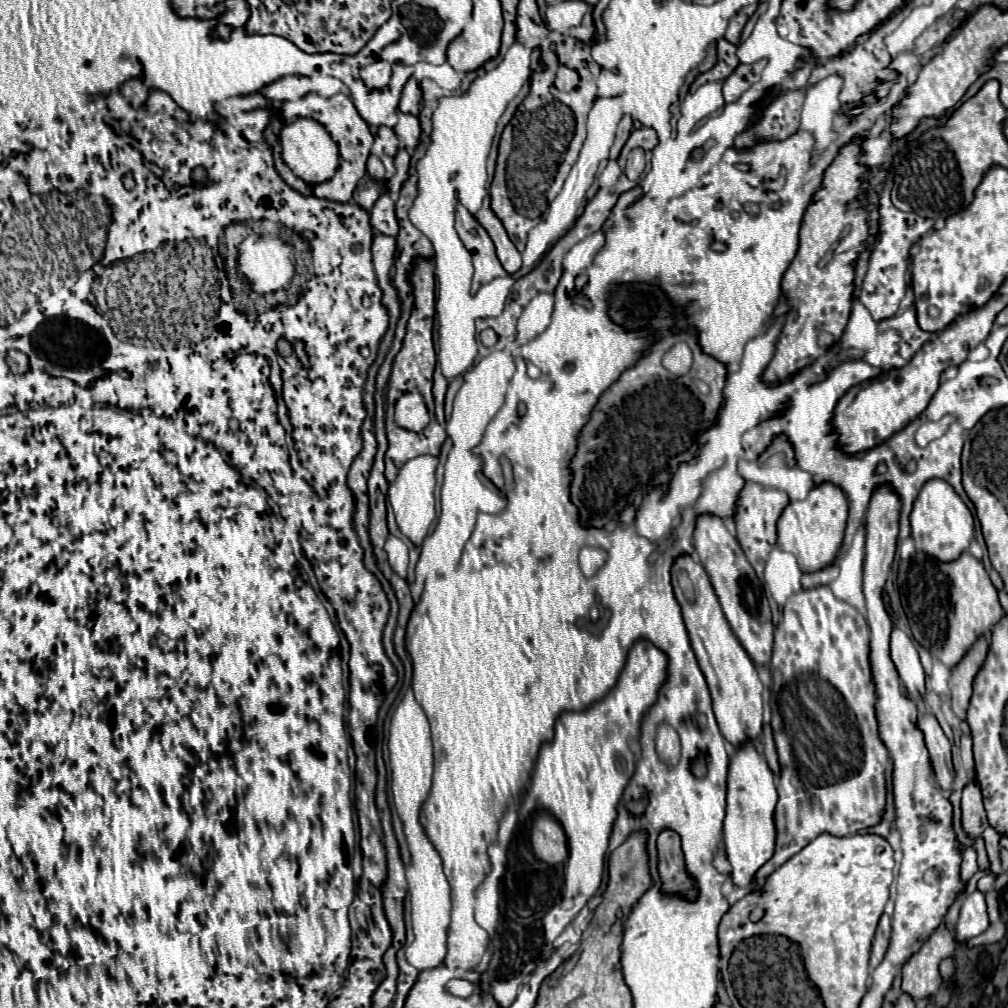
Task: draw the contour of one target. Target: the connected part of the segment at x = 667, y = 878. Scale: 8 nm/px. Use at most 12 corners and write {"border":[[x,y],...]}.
{"border":[[674,831],[658,837],[662,889],[696,897],[684,871],[680,837]]}

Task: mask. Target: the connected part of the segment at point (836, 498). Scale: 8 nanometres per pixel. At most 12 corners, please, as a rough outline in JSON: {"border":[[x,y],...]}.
{"border":[[830,483],[790,501],[778,545],[802,571],[830,565],[848,519]]}

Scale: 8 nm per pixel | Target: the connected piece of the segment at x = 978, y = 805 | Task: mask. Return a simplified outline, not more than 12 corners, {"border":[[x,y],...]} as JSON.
{"border":[[976,779],[962,791],[962,825],[972,837],[986,829]]}

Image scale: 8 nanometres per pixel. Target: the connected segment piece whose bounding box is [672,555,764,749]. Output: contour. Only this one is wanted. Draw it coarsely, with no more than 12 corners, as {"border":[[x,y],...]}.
{"border":[[692,557],[674,595],[734,749],[762,733],[762,681]]}

